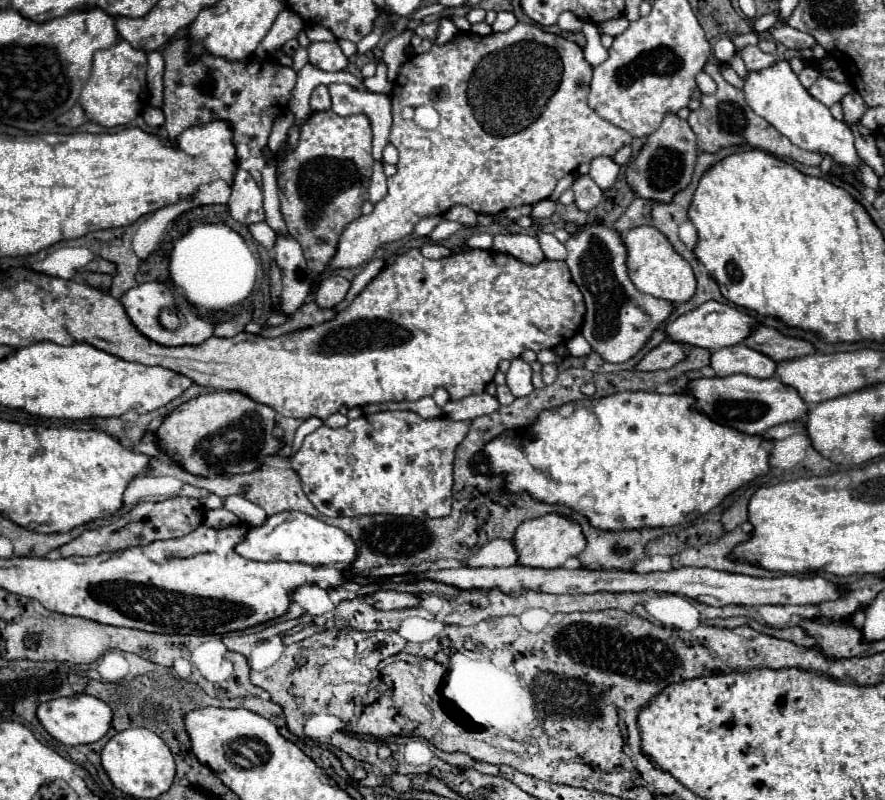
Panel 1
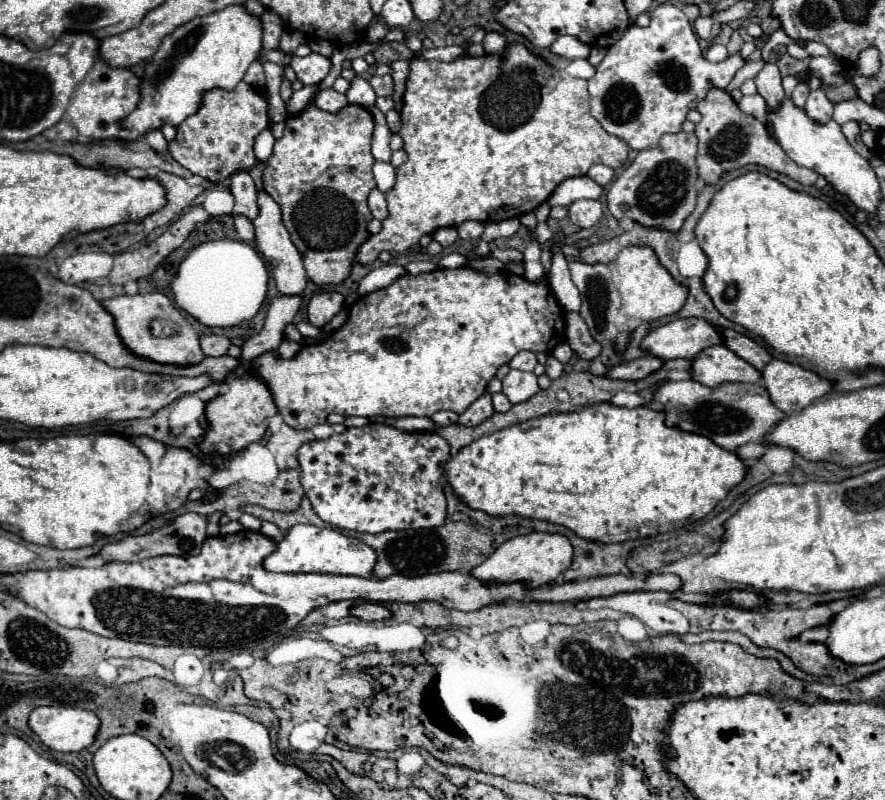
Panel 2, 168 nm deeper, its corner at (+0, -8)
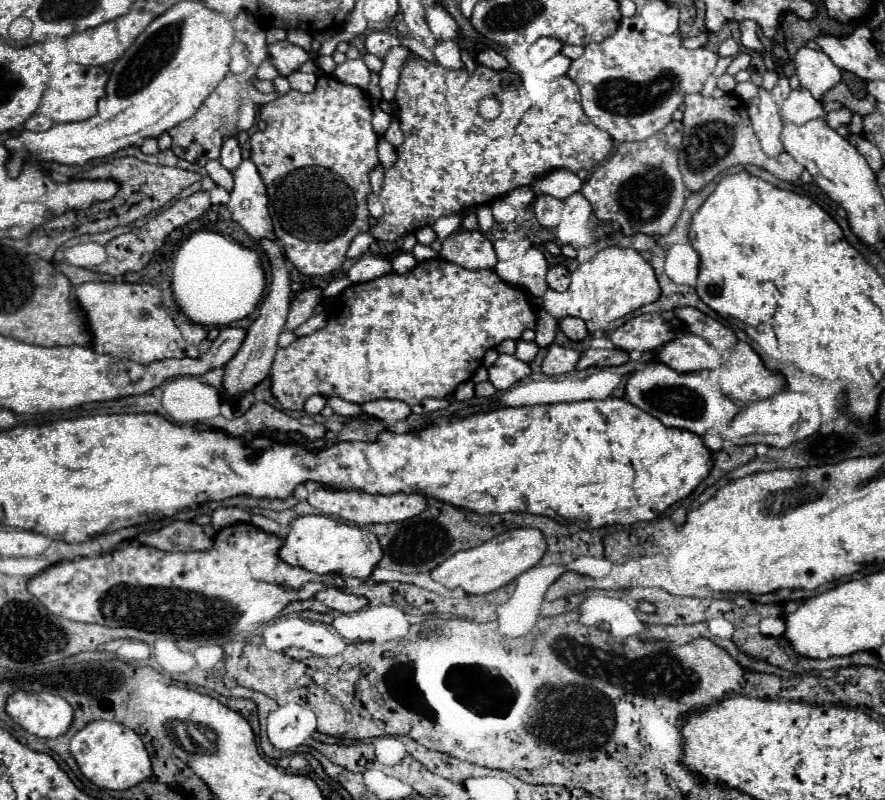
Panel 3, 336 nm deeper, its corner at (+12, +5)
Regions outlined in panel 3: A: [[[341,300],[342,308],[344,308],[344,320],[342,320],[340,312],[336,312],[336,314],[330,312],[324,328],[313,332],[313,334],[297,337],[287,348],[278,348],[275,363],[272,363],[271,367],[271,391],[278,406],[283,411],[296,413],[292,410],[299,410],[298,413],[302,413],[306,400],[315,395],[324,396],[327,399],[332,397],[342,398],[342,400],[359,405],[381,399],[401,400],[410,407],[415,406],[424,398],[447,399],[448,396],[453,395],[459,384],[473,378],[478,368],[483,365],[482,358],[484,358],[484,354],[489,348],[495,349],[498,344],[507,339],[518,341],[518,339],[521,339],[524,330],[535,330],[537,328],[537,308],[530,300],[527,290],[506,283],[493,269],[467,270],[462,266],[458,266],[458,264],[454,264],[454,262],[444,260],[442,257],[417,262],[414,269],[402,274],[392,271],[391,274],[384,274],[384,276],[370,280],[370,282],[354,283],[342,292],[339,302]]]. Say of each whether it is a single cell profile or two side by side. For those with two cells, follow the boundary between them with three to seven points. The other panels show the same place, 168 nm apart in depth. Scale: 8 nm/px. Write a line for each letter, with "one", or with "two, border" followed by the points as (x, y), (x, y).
A: one

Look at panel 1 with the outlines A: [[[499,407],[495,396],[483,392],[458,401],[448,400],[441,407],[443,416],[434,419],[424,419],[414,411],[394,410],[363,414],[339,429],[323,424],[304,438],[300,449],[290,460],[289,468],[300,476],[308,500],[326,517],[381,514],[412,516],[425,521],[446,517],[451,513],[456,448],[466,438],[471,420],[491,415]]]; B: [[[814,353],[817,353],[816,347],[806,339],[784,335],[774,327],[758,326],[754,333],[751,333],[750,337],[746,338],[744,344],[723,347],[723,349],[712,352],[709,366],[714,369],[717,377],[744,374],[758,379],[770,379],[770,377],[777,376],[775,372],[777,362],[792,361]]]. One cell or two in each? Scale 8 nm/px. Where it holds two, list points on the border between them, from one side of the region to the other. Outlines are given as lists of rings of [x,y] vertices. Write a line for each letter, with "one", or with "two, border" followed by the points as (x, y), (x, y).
A: two, border (443, 415), (446, 414), (454, 420), (470, 420)
B: two, border (744, 344), (763, 352), (777, 361)

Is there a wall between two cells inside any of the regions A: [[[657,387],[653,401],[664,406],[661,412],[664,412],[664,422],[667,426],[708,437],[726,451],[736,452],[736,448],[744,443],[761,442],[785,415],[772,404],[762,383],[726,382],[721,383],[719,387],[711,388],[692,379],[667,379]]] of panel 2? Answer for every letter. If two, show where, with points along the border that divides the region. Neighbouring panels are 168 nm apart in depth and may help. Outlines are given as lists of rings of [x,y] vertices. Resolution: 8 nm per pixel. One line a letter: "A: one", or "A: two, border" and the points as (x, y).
A: one

